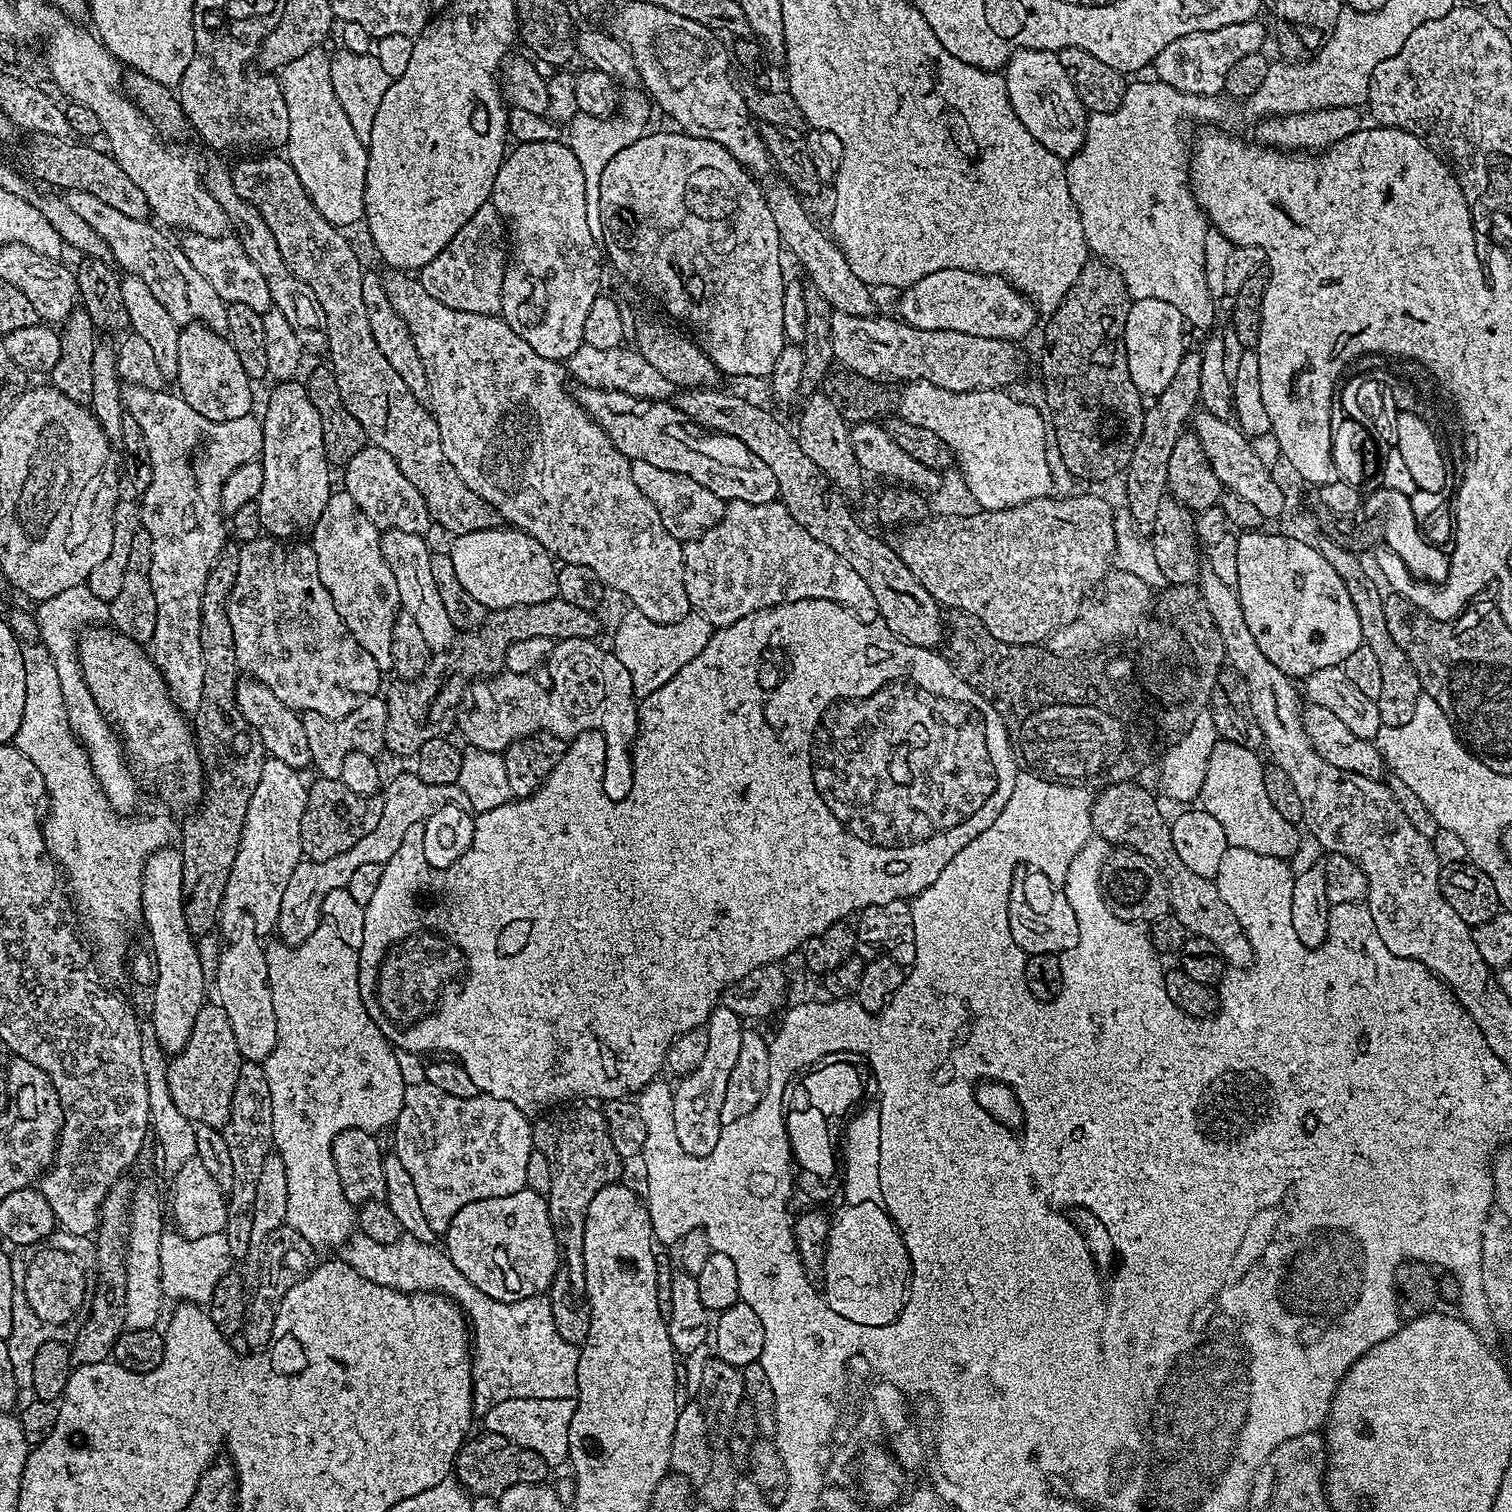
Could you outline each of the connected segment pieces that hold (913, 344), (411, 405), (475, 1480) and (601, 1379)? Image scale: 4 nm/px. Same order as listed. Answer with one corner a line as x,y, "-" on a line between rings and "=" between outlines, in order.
833,312
830,338
834,342
835,363
841,369
875,380
924,381
944,390
959,393
1004,390
1008,388
1007,384
1014,383
1020,376
1020,352
1013,341
982,338
974,334
962,334
958,330
918,330
899,318
891,320
888,316
880,315
855,316
=
268,154
263,158
244,158
241,164
231,165
232,181
234,190
238,195
252,204
262,214
262,222
270,228
270,234
274,234
274,242
278,242
278,250
282,253
282,262
295,276
310,290
314,290
314,298
318,298
320,309
324,311
324,321
326,322
328,351
327,359
330,358
332,373
336,375
338,390
342,390
342,402
346,402
346,410
362,422
362,430
366,430
368,444
374,447
381,447
394,458
398,468
406,474
411,485
416,486
422,499
426,504
431,519
441,524
446,531
452,532
453,537
462,534
470,534
474,530
490,530
499,528
502,524
500,512
486,498
474,494
466,482
450,466
450,458
442,450
442,434
436,425
436,417
419,400
410,394
410,386
402,381
394,371
394,366
390,366
382,350
378,349
378,344
370,329
370,318
366,318
366,306
362,302
362,278
365,276
365,269
360,269
360,260
356,257
356,252
352,249
352,244
347,240
345,233
337,228
335,224
326,222
322,214
314,206
314,202
306,194
294,166
283,155
=
493,1432
473,1435
465,1442
456,1455
454,1476
461,1488
473,1497
495,1496
499,1498
510,1486
515,1484
543,1484
549,1478
550,1465
534,1450
518,1446
=
623,1182
608,1184
594,1198
584,1219
584,1295
588,1301
590,1330
579,1345
578,1392
576,1409
570,1418
568,1460
576,1475
574,1489
584,1496
584,1488
592,1488
592,1476
608,1476
600,1480
600,1488
656,1488
670,1471
670,1442
676,1425
676,1360
678,1353
670,1342
668,1322
658,1314
658,1286
654,1286
656,1252
648,1205

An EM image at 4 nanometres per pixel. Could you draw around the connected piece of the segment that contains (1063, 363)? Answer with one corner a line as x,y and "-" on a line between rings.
1089,262
1082,274
1078,274
1074,286
1059,297
1056,306
1044,328
1044,357
1040,360
1040,372
1044,375
1044,400
1048,403
1051,431
1056,431
1060,460
1065,470
1080,480
1119,477
1128,467
1131,452
1143,433
1146,409
1142,393
1138,386
1134,386
1134,378
1130,378
1128,355
1124,349
1124,327
1130,307
1128,291
1119,272
1111,264

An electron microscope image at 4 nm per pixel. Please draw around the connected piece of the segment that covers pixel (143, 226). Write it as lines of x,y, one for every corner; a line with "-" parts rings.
86,191
67,192
64,199
70,210
82,218
106,242
115,265
127,275
140,276
154,298
166,308
176,324
185,326
189,323
203,323
218,334
227,333
229,328
227,301
215,293
214,286
190,265
190,260
186,258
183,249
177,243
175,245
162,232
164,230
161,227
149,219
129,218
126,214
119,213
117,209
112,209
106,202
99,201
94,194
87,194

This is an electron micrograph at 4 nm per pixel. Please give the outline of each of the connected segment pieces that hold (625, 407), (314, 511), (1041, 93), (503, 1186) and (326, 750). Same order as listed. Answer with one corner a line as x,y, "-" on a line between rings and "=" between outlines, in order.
581,387
578,399
593,418
602,426
602,430
614,442
616,449
629,460
641,460
650,466
656,466
661,470
670,470
674,474
686,475
688,478
700,482
706,490
718,494
725,502
737,500
738,502
750,502
751,504
770,504
780,495
778,478
774,478
774,470
758,458
758,454
751,452
738,438
727,436
721,432
705,434
695,424
689,422
686,414
682,414
677,408
673,408
668,400
639,400
625,392
607,392
604,388
=
295,379
279,381
272,387
266,410
262,412
263,450
260,461
263,478
255,503
262,530
276,539
291,539
311,531
322,516
332,493
332,468
325,456
322,420
310,402
307,387
=
1021,48
1004,65
1002,75
1018,122
1022,122
1022,126
1026,126
1050,154
1065,162
1076,156
1084,145
1090,113
1082,98
1078,98
1078,90
1074,90
1074,82
1070,82
1059,55
1047,52
1045,48
=
426,1082
409,1083
404,1090
402,1110
394,1125
396,1148
394,1155
406,1166
406,1174
414,1181
418,1202
426,1213
426,1222
437,1234
447,1233
450,1222
462,1206
482,1198
502,1198
526,1187
526,1162
534,1151
533,1121
514,1102
478,1094
474,1098
454,1098
=
383,695
369,696
348,716
341,720
331,720
322,714
303,713
306,743
310,746
311,767
317,768
319,775
325,780
339,780
342,761
346,754
361,752
367,756
376,756
385,751
384,735
386,734
386,714
388,701

